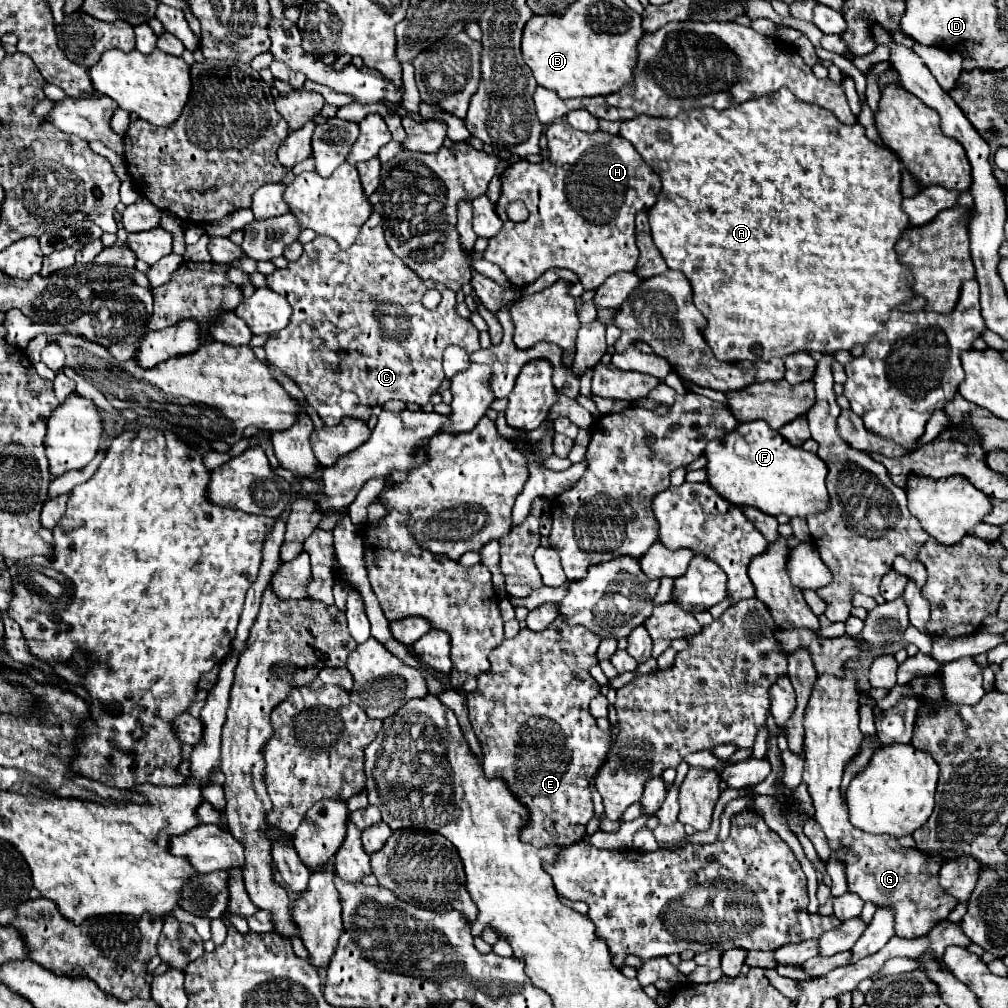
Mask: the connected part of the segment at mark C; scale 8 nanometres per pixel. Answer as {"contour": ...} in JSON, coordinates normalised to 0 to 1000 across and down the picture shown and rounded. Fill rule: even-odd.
{"contour":[[[369,209],[367,217],[359,223],[349,245],[339,249],[327,235],[313,235],[302,243],[302,251],[296,259],[264,273],[264,283],[272,291],[284,295],[292,307],[288,322],[276,328],[276,332],[268,332],[262,340],[264,360],[280,368],[300,386],[304,398],[325,424],[335,422],[341,414],[365,418],[365,408],[387,396],[413,400],[417,404],[423,402],[429,390],[438,382],[440,346],[444,342],[454,342],[464,350],[476,346],[472,324],[450,311],[452,291],[438,281],[419,279],[411,269],[403,267],[381,239],[379,215],[373,213],[373,209]],[[425,287],[435,287],[438,291],[438,299],[431,309],[419,305],[419,295]],[[381,314],[405,314],[405,328],[399,328],[399,334],[381,332]],[[335,348],[343,348],[343,356],[337,356]]]}

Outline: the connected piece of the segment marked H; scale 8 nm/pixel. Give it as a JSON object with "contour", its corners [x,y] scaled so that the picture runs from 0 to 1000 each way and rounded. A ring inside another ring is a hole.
{"contour":[[[560,118],[544,124],[541,134],[544,139],[544,156],[538,162],[512,160],[498,172],[498,191],[492,201],[492,211],[498,217],[498,227],[490,233],[478,251],[482,259],[494,263],[504,279],[512,285],[522,285],[530,281],[538,271],[548,265],[563,267],[571,271],[573,279],[581,289],[593,287],[599,277],[609,271],[629,269],[633,257],[633,245],[629,235],[629,215],[633,209],[645,207],[651,201],[655,189],[655,176],[635,158],[629,144],[613,134],[599,130],[577,132],[565,126]],[[506,199],[520,199],[524,207],[524,217],[518,221],[508,221],[502,215],[502,203]]]}

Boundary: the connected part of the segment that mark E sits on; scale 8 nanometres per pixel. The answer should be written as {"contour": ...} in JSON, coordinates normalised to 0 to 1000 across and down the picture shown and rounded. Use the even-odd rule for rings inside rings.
{"contour":[[[558,612],[536,628],[516,626],[508,634],[500,634],[486,650],[486,664],[474,672],[474,682],[462,688],[468,723],[478,739],[480,769],[484,773],[502,773],[506,787],[526,805],[526,813],[516,832],[530,840],[573,836],[581,828],[581,818],[589,809],[585,773],[599,759],[605,743],[605,727],[591,719],[583,707],[583,697],[595,688],[595,680],[585,672],[583,664],[593,658],[591,644],[595,632],[581,622],[563,622]]]}

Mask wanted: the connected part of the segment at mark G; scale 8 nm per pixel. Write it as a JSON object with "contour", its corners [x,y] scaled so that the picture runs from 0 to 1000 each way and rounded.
{"contour":[[[837,666],[837,674],[825,670],[813,670],[798,711],[798,777],[810,801],[810,814],[813,816],[821,840],[829,846],[829,852],[839,860],[841,884],[849,886],[857,894],[865,894],[869,900],[881,900],[887,906],[887,922],[895,932],[909,932],[921,928],[923,922],[940,912],[942,904],[950,898],[942,886],[935,884],[931,876],[931,864],[937,856],[935,848],[915,846],[911,842],[899,842],[882,828],[857,826],[843,818],[839,795],[833,787],[833,775],[839,759],[851,749],[855,727],[851,723],[851,693],[847,666]]]}

